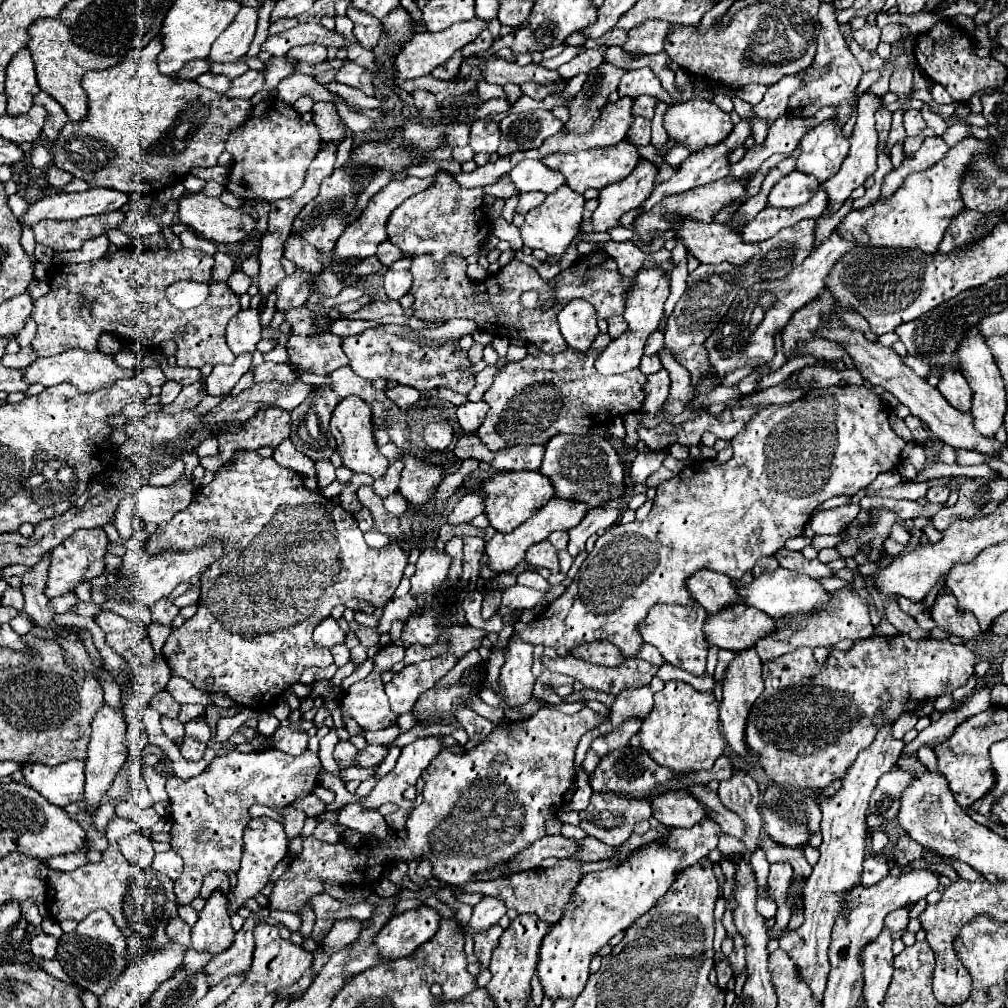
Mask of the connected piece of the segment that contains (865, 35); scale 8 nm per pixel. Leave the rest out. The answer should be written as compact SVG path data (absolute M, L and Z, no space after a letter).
M864 25L860 31L854 33L854 39L858 45L862 45L868 51L876 51L880 43L880 29L876 25Z

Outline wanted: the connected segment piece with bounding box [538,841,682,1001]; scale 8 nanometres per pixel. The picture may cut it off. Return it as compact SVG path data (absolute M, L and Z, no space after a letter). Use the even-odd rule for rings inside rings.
M654 841L634 853L630 861L580 877L560 921L550 927L540 947L538 975L544 993L552 997L552 1001L576 999L582 993L590 977L590 961L616 933L626 931L640 915L648 913L660 897L664 897L680 873L680 859L682 851L668 849L664 843Z

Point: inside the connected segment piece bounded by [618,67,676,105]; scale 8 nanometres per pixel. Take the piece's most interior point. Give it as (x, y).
(638, 81)

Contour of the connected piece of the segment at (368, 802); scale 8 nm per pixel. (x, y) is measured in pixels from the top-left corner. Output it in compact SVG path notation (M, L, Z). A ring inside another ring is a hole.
M422 737L410 745L406 745L396 761L396 767L386 773L374 791L362 799L362 807L366 811L376 811L384 803L394 803L400 809L410 809L414 801L404 799L404 791L416 785L420 773L438 757L442 751L442 737Z

